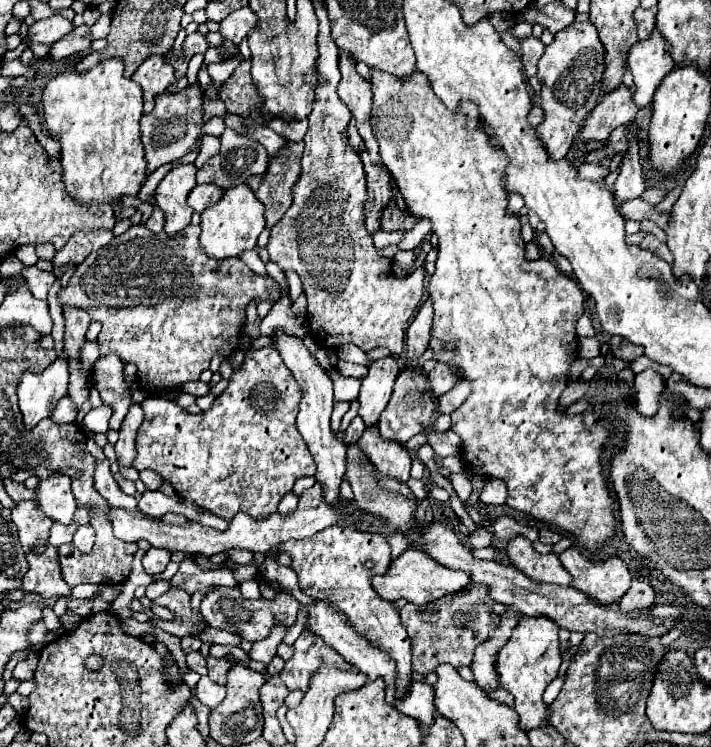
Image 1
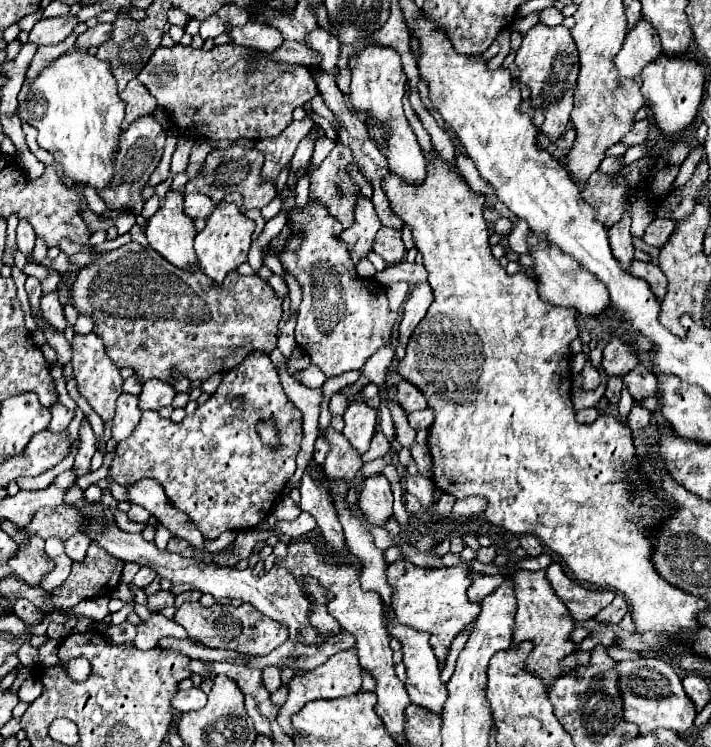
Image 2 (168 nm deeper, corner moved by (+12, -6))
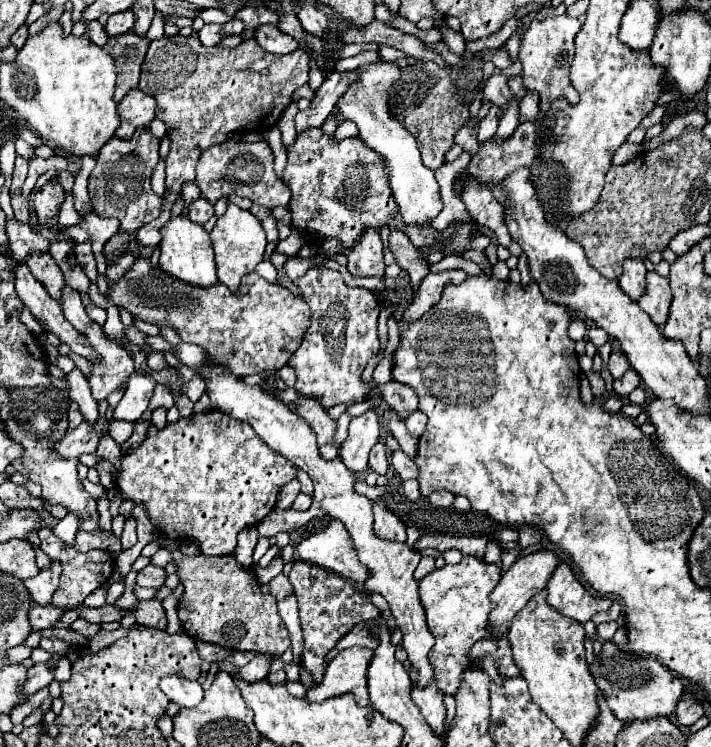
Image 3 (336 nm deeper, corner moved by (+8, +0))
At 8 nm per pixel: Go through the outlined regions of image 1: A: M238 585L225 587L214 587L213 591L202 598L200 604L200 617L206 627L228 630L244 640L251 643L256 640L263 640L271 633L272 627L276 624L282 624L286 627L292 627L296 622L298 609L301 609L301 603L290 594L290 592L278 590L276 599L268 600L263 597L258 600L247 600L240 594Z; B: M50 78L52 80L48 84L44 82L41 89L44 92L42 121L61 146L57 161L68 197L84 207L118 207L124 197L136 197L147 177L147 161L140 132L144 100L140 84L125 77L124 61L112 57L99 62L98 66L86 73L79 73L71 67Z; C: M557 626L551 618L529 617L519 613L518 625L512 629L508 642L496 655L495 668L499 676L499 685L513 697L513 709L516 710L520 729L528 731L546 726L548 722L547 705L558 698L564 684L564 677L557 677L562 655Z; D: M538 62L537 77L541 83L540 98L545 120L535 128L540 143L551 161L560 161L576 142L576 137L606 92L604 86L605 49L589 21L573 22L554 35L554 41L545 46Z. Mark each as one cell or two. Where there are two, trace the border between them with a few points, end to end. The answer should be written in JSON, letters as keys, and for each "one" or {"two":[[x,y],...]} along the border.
{"A":"one","B":"one","C":{"two":[[556,676],[542,692],[541,699],[546,705]]},"D":"one"}

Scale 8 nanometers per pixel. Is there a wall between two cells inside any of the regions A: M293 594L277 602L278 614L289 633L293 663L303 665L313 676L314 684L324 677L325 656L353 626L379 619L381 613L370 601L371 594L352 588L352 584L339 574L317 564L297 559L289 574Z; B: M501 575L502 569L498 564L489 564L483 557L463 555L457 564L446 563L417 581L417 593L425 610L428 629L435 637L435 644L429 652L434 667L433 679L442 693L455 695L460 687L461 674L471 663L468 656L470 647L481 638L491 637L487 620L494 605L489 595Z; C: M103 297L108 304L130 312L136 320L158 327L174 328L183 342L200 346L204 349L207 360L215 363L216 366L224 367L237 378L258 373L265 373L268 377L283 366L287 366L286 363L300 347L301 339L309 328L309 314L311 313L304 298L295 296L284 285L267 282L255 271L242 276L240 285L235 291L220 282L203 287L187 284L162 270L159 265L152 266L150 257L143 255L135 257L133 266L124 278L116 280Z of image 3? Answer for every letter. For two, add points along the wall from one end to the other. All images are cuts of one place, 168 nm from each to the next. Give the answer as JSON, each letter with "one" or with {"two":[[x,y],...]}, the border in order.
{"A":{"two":[[293,592],[297,600],[300,627],[303,634],[303,652],[300,660],[302,664]]},"B":"one","C":"one"}

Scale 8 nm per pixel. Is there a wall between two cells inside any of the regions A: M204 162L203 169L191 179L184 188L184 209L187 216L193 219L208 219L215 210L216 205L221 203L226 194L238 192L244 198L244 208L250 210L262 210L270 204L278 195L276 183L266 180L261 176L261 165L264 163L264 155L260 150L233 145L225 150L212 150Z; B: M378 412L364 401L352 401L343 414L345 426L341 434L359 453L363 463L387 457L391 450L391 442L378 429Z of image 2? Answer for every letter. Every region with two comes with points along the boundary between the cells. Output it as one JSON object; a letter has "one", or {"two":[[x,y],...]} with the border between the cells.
{"A":{"two":[[185,193],[203,193],[215,205]]},"B":{"two":[[378,430],[371,437],[368,449],[362,456]]}}

